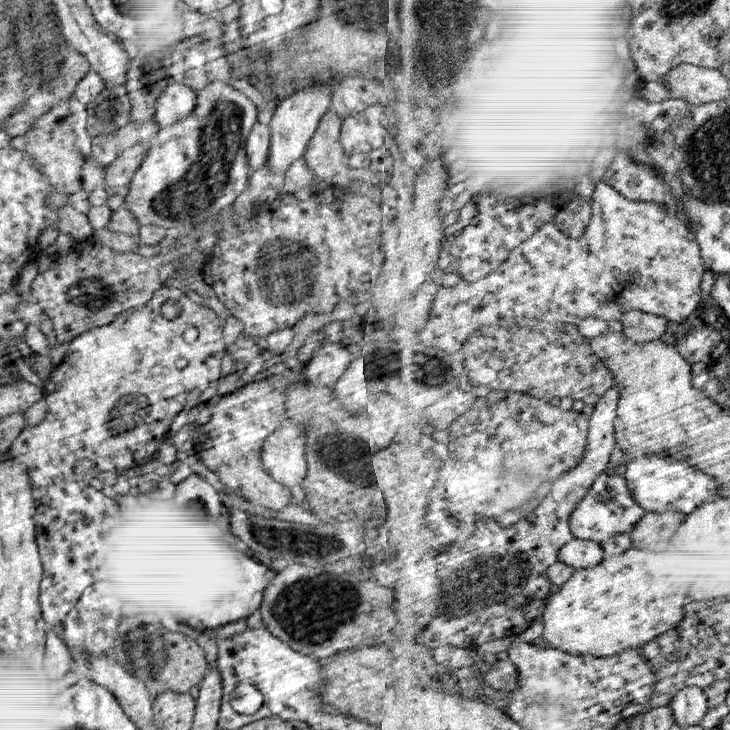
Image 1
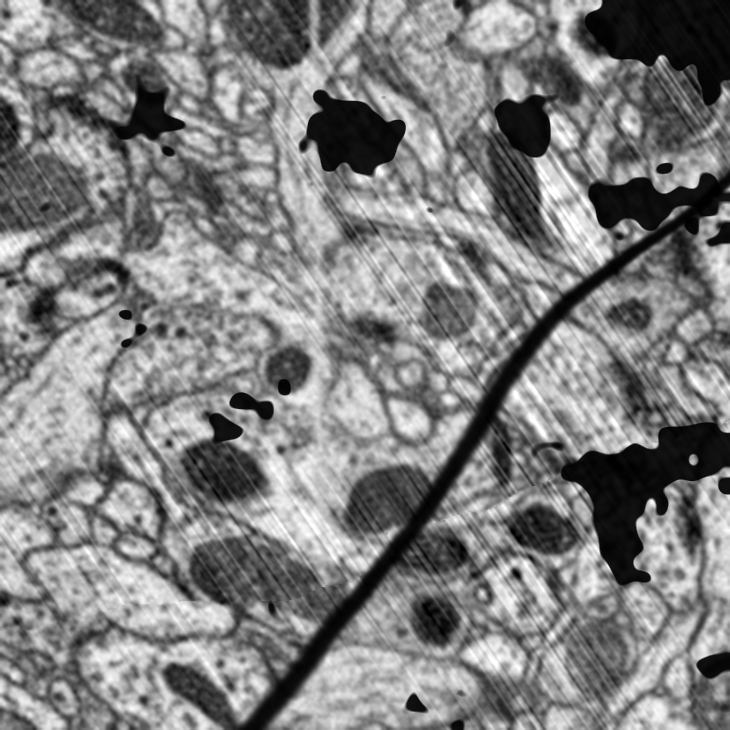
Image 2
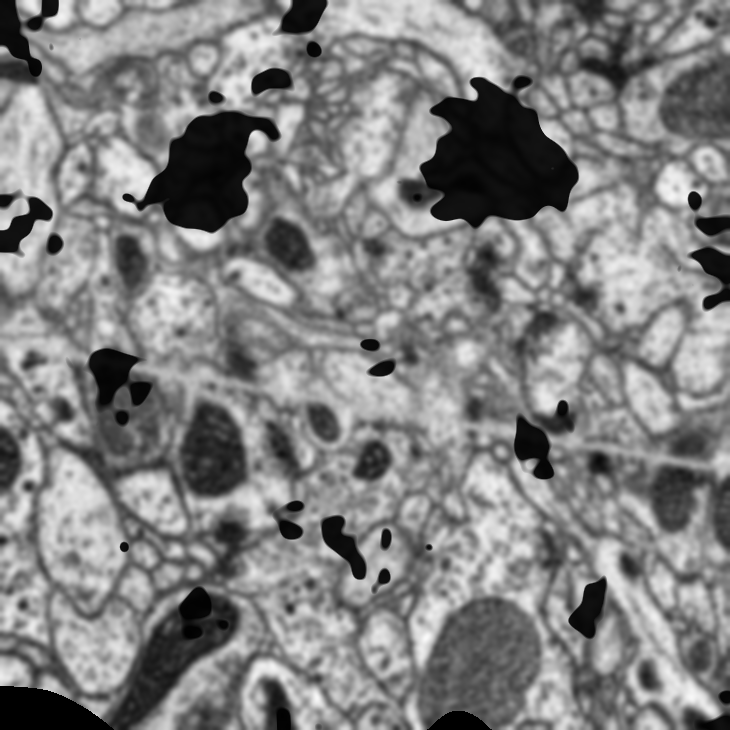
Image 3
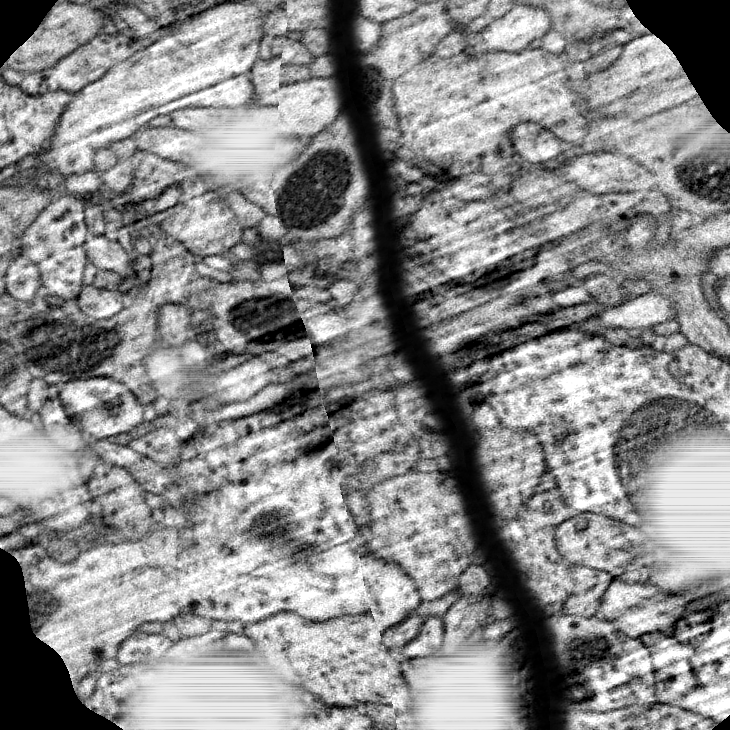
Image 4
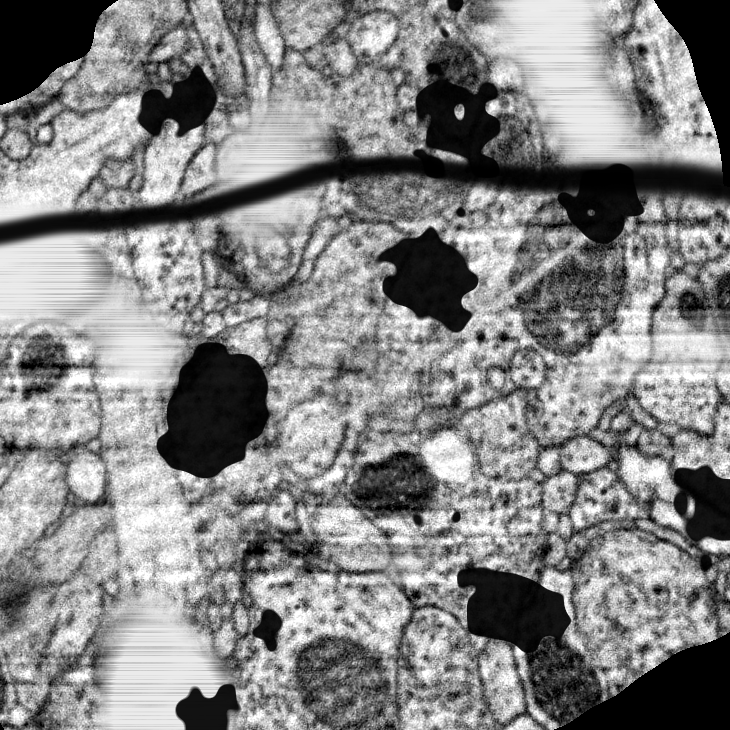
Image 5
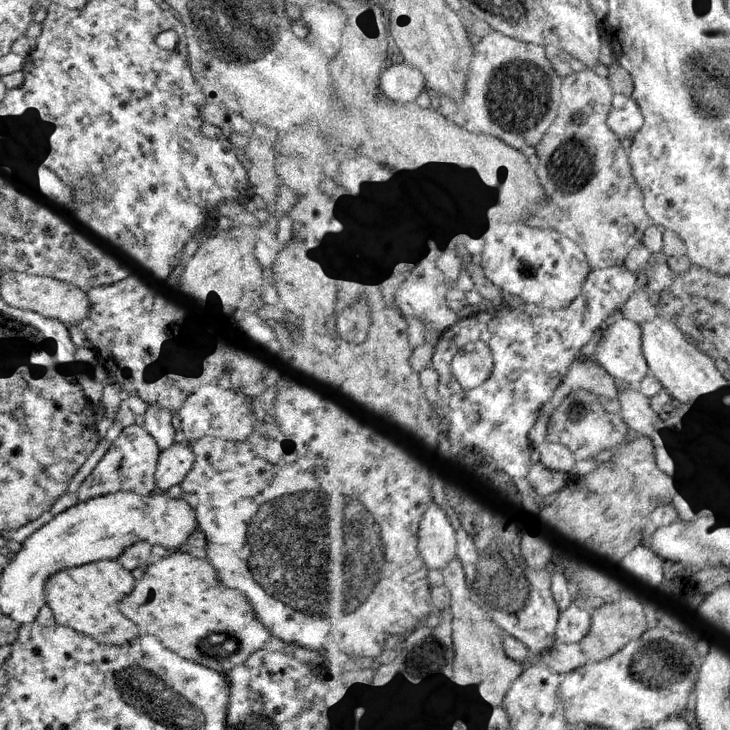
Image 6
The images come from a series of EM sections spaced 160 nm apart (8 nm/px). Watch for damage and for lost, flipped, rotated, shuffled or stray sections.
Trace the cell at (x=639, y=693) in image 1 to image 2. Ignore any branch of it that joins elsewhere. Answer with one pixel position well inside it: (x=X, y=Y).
(x=198, y=703)

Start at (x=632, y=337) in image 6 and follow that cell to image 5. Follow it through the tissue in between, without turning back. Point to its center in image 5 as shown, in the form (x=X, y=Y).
(x=199, y=171)

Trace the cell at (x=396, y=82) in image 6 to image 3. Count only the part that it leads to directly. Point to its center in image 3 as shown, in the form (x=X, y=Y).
(x=655, y=344)

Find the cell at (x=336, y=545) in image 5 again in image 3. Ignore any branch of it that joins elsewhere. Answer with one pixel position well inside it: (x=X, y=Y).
(x=383, y=556)

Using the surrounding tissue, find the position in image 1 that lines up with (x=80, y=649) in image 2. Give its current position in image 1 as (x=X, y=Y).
(x=674, y=668)

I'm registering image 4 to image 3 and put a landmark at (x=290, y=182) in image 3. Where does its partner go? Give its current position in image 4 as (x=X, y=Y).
(x=205, y=275)

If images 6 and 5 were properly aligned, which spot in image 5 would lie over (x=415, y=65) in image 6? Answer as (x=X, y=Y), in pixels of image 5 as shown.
(x=75, y=474)

